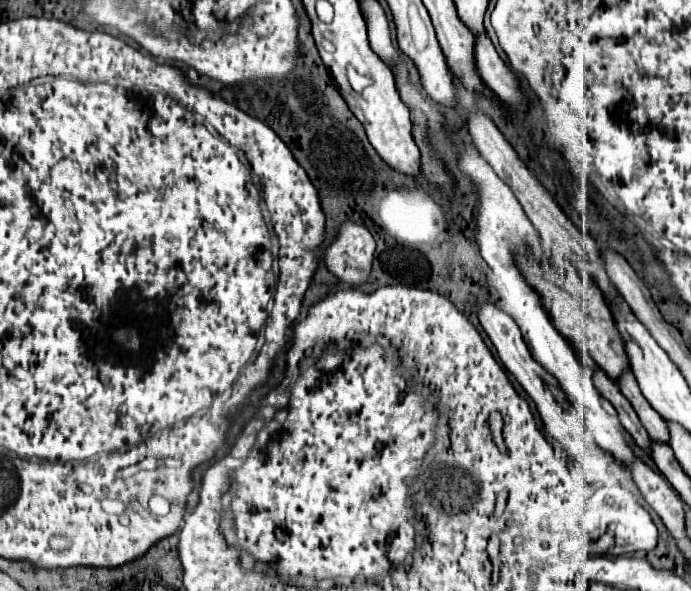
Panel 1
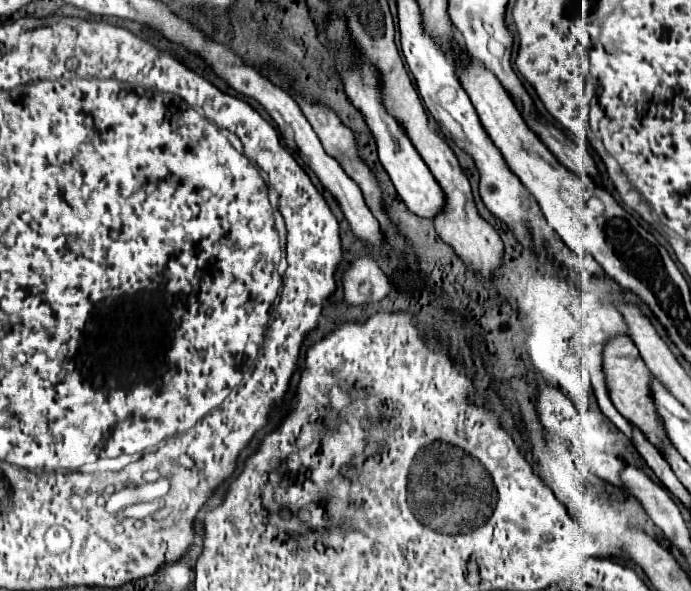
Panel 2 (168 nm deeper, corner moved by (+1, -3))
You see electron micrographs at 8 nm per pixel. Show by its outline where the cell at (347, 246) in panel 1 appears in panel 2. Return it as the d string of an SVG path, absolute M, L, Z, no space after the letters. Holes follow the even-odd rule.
M359 256L351 262L351 268L343 276L343 286L345 300L353 306L381 302L391 290L387 276L369 256Z

